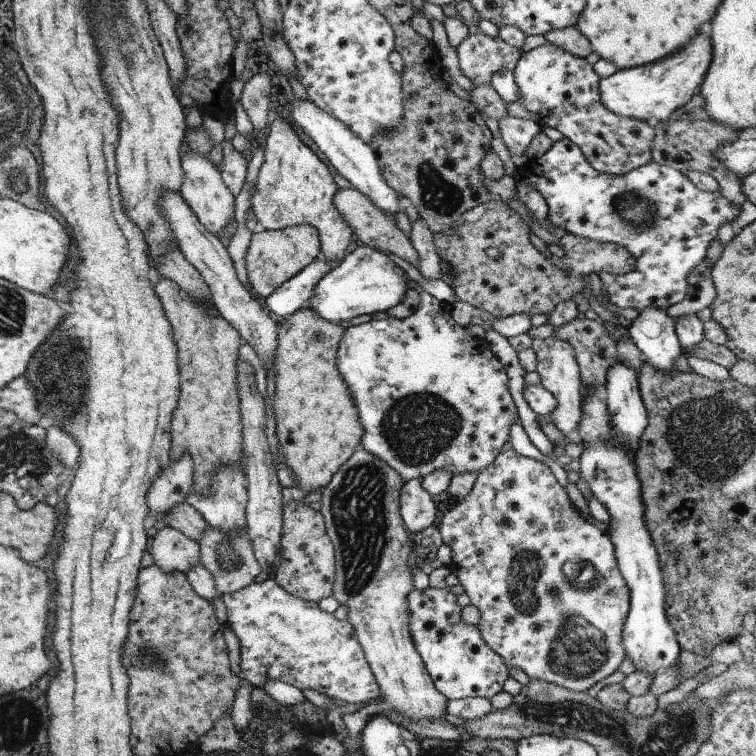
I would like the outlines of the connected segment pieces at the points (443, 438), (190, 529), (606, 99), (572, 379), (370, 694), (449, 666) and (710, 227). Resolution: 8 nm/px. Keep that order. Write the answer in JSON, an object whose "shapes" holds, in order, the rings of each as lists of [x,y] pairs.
{"shapes":[[[[410,278],[407,284],[409,288],[418,290],[421,294],[421,303],[418,310],[405,319],[394,317],[372,320],[356,326],[346,328],[344,336],[339,344],[337,352],[337,365],[340,374],[348,385],[361,425],[364,427],[364,434],[360,446],[364,447],[374,456],[381,458],[387,465],[390,465],[404,482],[410,479],[422,480],[433,470],[444,469],[450,471],[453,476],[464,474],[464,472],[481,472],[491,466],[495,459],[501,454],[504,448],[509,447],[510,431],[513,423],[518,419],[518,406],[510,394],[510,378],[506,368],[502,366],[498,358],[492,353],[487,345],[486,339],[472,338],[466,328],[463,328],[452,318],[450,307],[438,301],[430,294],[423,292]]],[[[186,502],[175,506],[167,515],[167,526],[178,529],[188,538],[199,541],[203,533],[209,528],[206,519],[194,508]]],[[[698,32],[686,48],[662,58],[662,62],[650,62],[646,66],[619,70],[609,78],[603,78],[599,85],[600,100],[606,110],[616,116],[646,120],[649,123],[664,122],[676,108],[682,108],[699,91],[704,74],[710,66],[712,48],[710,36]]],[[[554,336],[545,340],[536,338],[533,340],[532,348],[538,361],[535,372],[540,376],[541,386],[556,398],[556,408],[550,412],[550,418],[552,418],[554,426],[568,439],[573,430],[580,428],[582,410],[584,410],[584,406],[582,406],[582,402],[584,402],[583,386],[578,362],[574,356],[574,348],[570,346],[569,342],[564,342]]],[[[273,578],[254,582],[236,592],[224,593],[221,599],[227,608],[227,624],[238,637],[240,674],[253,687],[263,687],[267,681],[280,681],[301,690],[310,688],[331,699],[354,704],[366,704],[381,696],[380,687],[349,618],[339,620],[333,614],[322,610],[317,602],[305,601],[290,594]]],[[[428,586],[425,589],[412,589],[407,594],[407,609],[410,613],[409,631],[416,647],[420,653],[424,666],[434,681],[436,690],[441,692],[447,699],[464,698],[488,698],[492,699],[496,694],[503,691],[504,682],[509,678],[509,668],[504,660],[484,642],[480,636],[477,625],[462,622],[461,611],[456,596],[448,589]]],[[[564,137],[558,140],[539,160],[530,159],[528,166],[521,166],[514,176],[516,183],[520,180],[530,182],[546,201],[549,207],[549,223],[559,226],[567,233],[588,238],[590,242],[616,244],[624,246],[634,258],[634,268],[630,272],[613,274],[600,271],[604,288],[608,292],[610,303],[618,308],[633,308],[642,312],[648,308],[668,309],[682,302],[688,294],[690,270],[706,259],[706,252],[718,236],[718,230],[727,223],[734,223],[740,214],[741,206],[732,204],[720,190],[707,192],[698,190],[688,178],[678,170],[648,162],[627,174],[608,175],[594,170],[586,161],[582,150]]]]}

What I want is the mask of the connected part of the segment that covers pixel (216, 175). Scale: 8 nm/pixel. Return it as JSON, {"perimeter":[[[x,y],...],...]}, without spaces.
{"perimeter":[[[187,149],[186,155],[181,158],[182,170],[184,171],[184,182],[179,193],[188,203],[193,213],[198,217],[202,226],[214,236],[220,236],[220,232],[226,228],[230,222],[234,222],[234,200],[235,196],[226,186],[220,171],[210,160],[202,155],[192,153]]]}

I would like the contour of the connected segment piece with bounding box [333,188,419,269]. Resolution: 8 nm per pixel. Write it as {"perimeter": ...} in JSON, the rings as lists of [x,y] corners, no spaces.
{"perimeter":[[[355,188],[342,189],[334,195],[334,206],[339,210],[342,217],[356,232],[359,243],[369,247],[380,248],[384,253],[392,253],[410,262],[417,269],[419,268],[419,254],[413,247],[411,240],[396,225],[392,215],[379,209],[365,194]]]}

